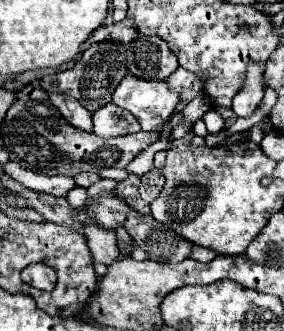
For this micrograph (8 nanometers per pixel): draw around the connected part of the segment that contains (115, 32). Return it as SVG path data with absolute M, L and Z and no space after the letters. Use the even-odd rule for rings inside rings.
M125 17L125 19L119 21L119 23L111 23L111 25L99 27L99 29L81 45L81 51L85 51L85 49L87 49L91 43L95 43L95 41L107 41L107 39L113 39L113 41L119 41L119 43L129 45L137 35L139 35L139 31L135 29L133 19L131 19L131 17Z

